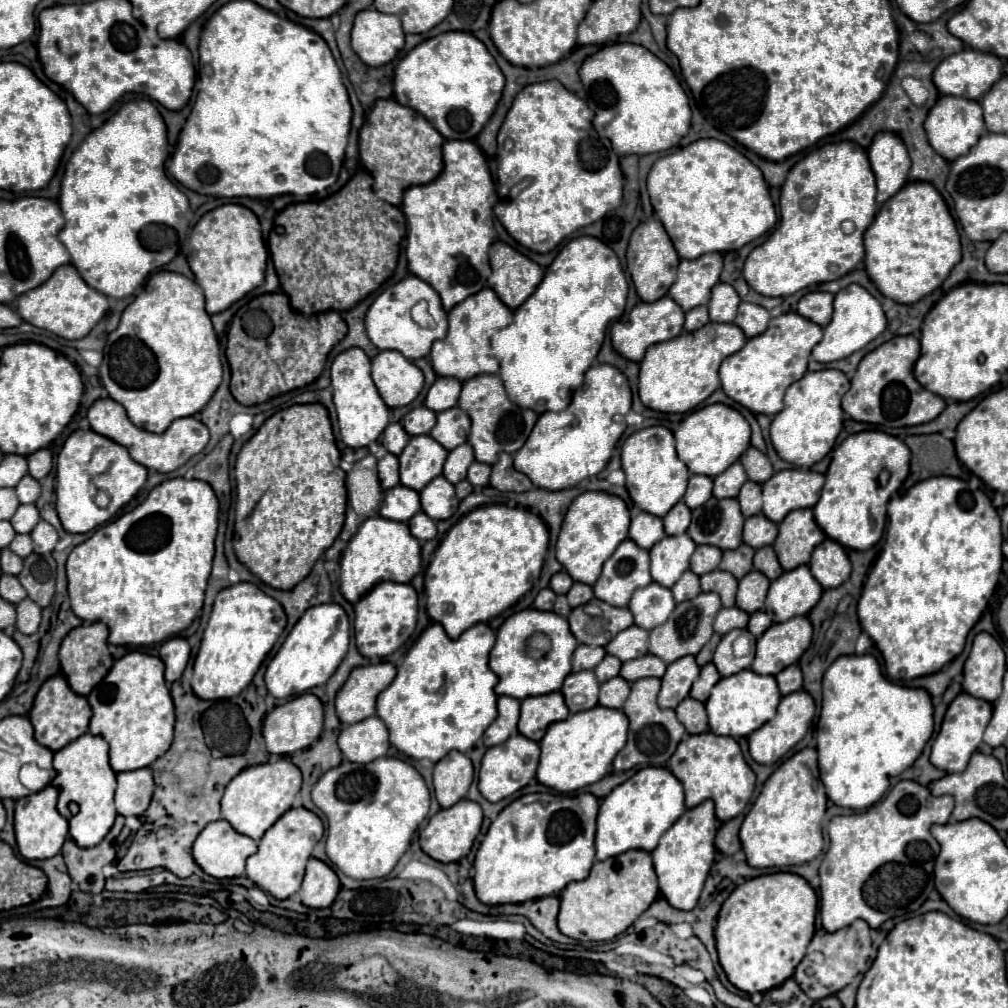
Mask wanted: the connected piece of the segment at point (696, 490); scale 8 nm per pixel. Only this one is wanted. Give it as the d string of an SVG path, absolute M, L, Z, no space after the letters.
M691 476L689 478L689 486L687 492L683 496L683 502L693 510L699 508L701 504L705 504L705 500L709 500L713 496L713 480L709 476Z

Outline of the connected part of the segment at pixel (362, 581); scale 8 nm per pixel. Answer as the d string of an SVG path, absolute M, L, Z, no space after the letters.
M383 516L367 518L357 534L349 540L341 562L339 562L339 584L341 594L347 602L357 602L361 596L365 596L375 584L381 580L393 580L393 582L411 582L413 576L421 568L421 546L419 540L413 540L413 534L409 532L409 526L405 522L387 520Z

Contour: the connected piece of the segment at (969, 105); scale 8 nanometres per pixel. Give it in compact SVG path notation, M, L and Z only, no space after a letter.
M941 96L937 104L929 110L927 120L925 120L925 132L929 138L929 144L937 154L941 154L945 160L953 162L957 156L963 156L969 152L973 144L977 144L979 136L983 134L985 124L983 124L983 110L979 102L975 100L965 100L957 96Z

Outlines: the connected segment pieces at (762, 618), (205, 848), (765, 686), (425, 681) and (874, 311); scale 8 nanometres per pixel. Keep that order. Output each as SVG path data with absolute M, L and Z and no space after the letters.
M759 610L759 612L755 612L755 614L751 614L751 618L749 618L749 626L747 626L747 630L755 636L755 638L759 638L769 626L773 624L773 618L771 618L771 614L767 614L765 610Z
M227 820L211 822L203 828L203 832L195 839L193 844L193 858L197 866L213 876L213 878L237 878L245 872L245 860L257 852L257 842L249 836L243 836L233 830L233 826Z
M741 670L739 674L721 678L713 686L709 700L705 702L709 716L709 730L717 736L731 736L731 738L749 736L753 730L761 728L775 716L779 700L781 694L773 676L757 676L753 670Z
M431 624L407 652L403 664L397 668L395 680L377 696L377 716L389 730L389 742L413 760L427 758L441 760L451 750L467 752L483 736L485 728L497 718L497 676L489 668L489 652L495 644L495 632L487 624L475 624L457 640L451 640L441 624Z
M851 284L835 294L833 320L829 322L829 326L825 326L823 340L813 348L813 358L821 364L847 358L853 352L867 346L871 340L875 340L885 328L887 328L887 320L881 310L881 304L863 286Z

